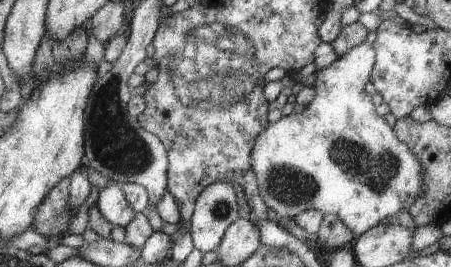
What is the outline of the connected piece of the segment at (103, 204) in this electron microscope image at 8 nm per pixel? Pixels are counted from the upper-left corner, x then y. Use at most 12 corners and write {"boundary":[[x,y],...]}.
{"boundary":[[120,184],[98,193],[96,206],[114,227],[135,218]]}

